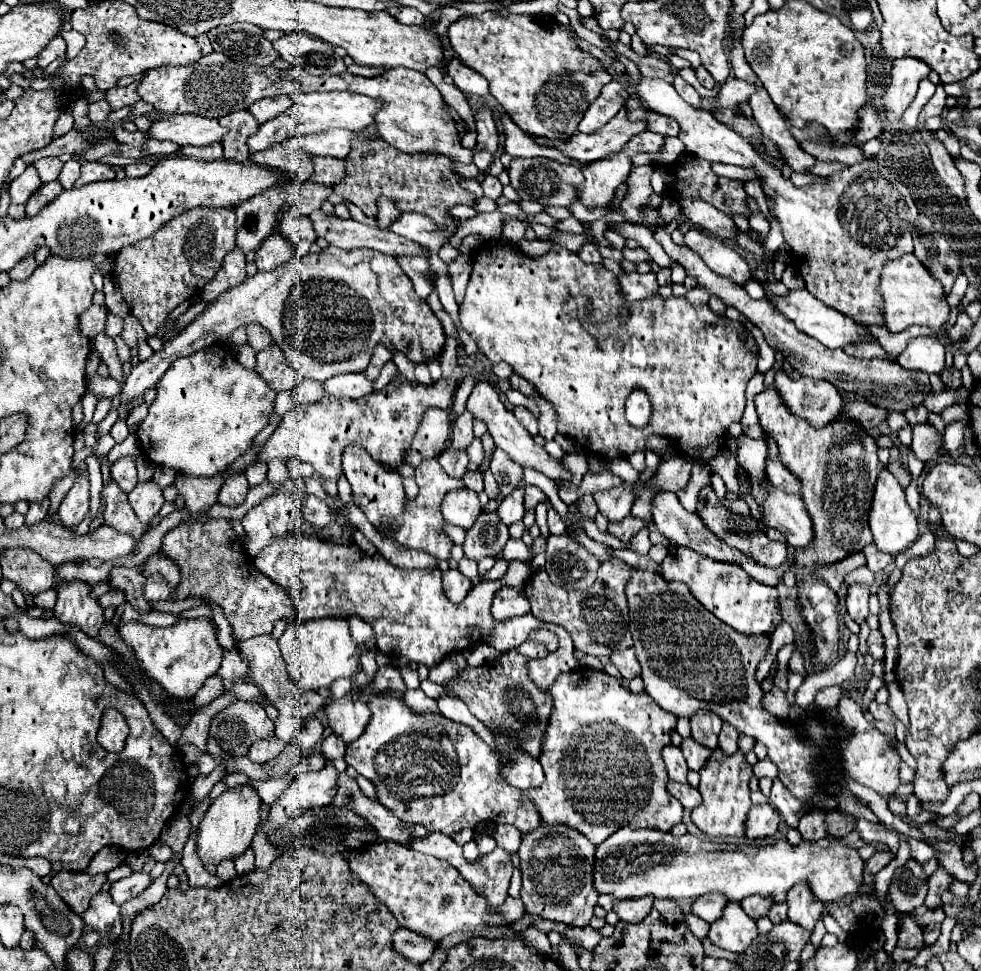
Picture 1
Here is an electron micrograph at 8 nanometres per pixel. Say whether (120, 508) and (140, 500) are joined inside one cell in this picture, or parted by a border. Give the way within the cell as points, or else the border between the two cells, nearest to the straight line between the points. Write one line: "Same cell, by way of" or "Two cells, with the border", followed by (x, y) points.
Two cells, with the border (128, 493), (128, 499), (131, 503), (131, 508), (135, 511), (137, 518), (139, 518), (139, 520), (143, 522), (143, 524), (149, 523)

